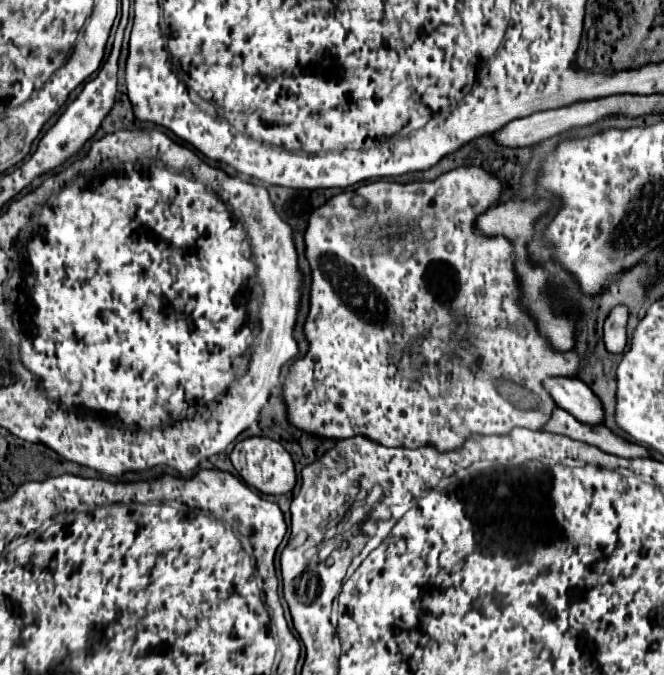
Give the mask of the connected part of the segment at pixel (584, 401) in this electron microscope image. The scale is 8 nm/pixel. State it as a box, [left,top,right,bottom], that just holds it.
[546,378,604,426]

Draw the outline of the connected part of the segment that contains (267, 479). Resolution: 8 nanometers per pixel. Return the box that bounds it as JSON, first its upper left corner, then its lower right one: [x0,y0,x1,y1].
[230,436,296,496]

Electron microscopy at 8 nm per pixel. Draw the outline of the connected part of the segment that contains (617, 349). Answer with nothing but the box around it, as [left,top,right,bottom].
[604,306,628,354]

